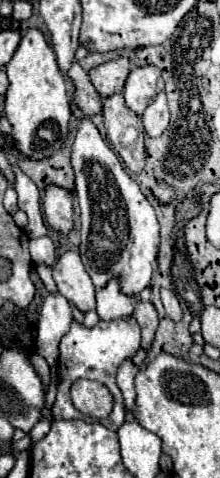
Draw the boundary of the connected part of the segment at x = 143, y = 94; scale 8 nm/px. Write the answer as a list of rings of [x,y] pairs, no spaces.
[[[143,65],[143,67],[131,69],[123,95],[125,95],[125,103],[129,105],[129,109],[141,115],[159,91],[163,91],[161,69],[155,65]]]

